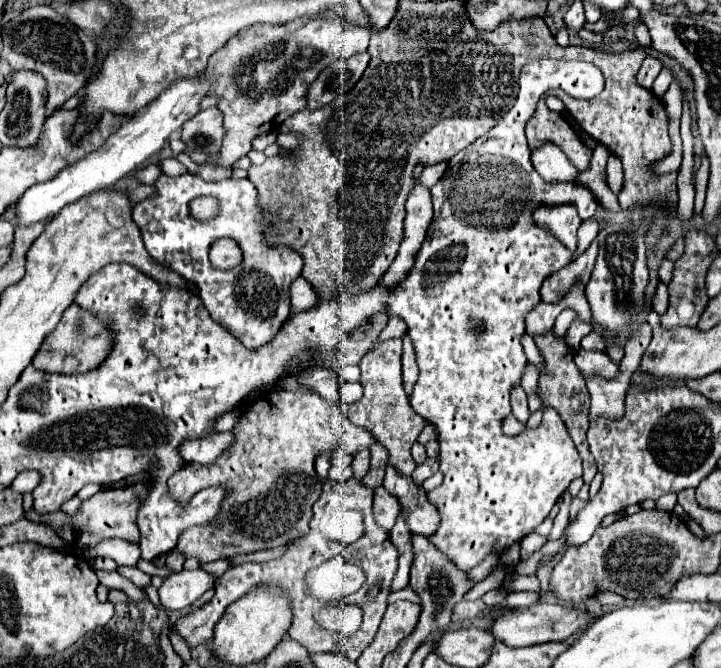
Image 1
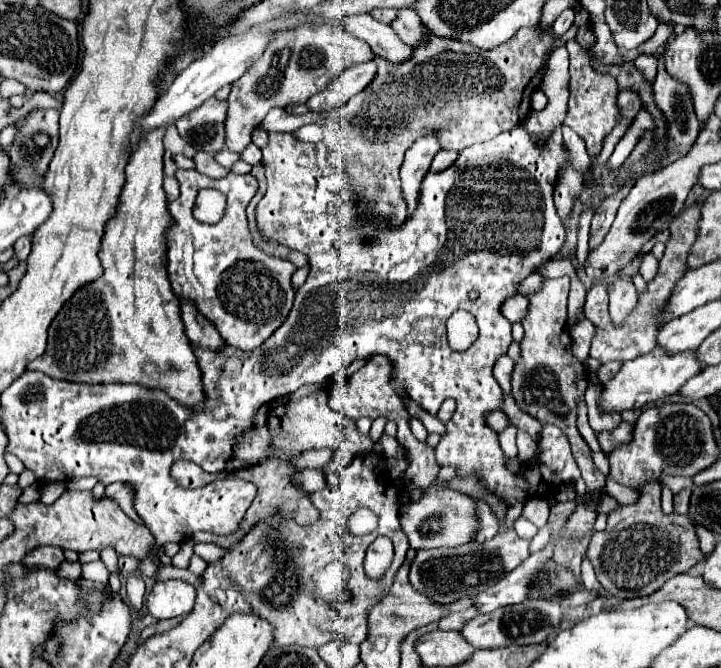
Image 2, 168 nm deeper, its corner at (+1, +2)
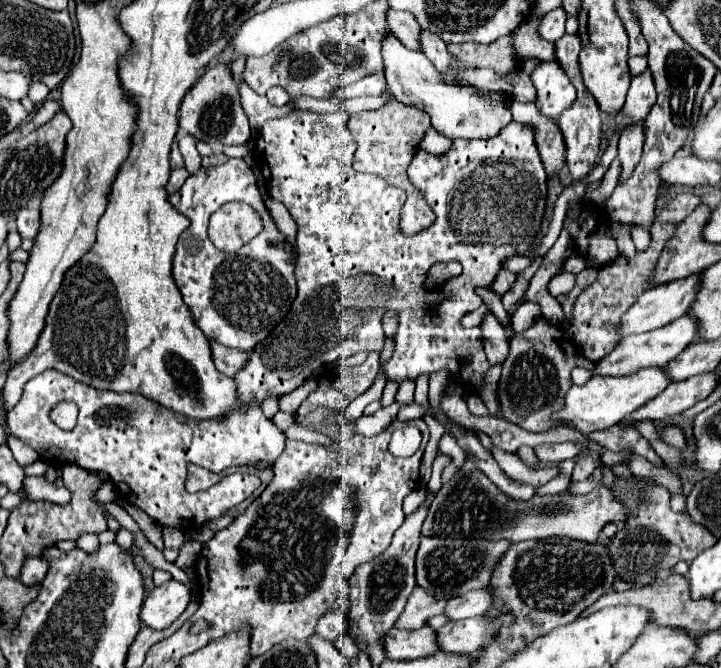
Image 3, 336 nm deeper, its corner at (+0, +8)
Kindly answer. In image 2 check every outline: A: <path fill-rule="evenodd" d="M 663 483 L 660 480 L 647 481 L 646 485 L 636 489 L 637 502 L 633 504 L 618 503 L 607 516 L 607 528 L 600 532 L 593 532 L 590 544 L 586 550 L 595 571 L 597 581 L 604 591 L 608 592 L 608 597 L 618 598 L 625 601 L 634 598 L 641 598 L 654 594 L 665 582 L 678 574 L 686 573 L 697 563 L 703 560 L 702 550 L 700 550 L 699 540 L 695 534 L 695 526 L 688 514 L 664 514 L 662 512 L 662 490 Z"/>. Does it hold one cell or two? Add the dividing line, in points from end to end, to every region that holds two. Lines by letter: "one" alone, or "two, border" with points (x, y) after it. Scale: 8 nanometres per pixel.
A: one

